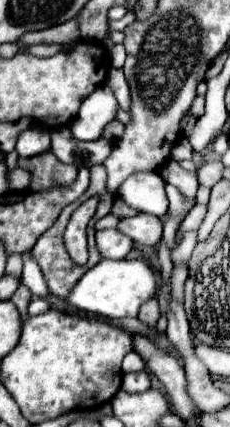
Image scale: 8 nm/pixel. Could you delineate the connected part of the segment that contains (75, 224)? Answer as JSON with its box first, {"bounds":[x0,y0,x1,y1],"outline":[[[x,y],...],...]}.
{"bounds":[65,195,99,265],"outline":[[[97,195],[91,197],[91,199],[87,199],[87,201],[71,215],[71,221],[69,221],[67,229],[65,229],[65,247],[67,247],[67,253],[71,255],[71,259],[73,259],[77,265],[85,265],[85,263],[87,263],[87,257],[89,257],[85,229],[87,229],[89,219],[95,215],[97,203],[99,203],[99,197],[97,197]]]}

